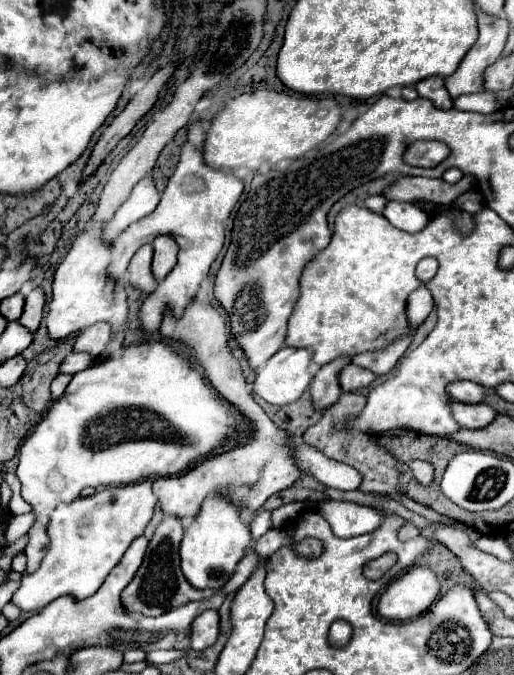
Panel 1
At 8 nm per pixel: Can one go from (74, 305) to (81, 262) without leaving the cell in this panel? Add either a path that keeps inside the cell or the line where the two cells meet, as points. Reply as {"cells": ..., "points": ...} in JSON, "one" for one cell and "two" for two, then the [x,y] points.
{"cells":"one","points":[[79,284]]}

